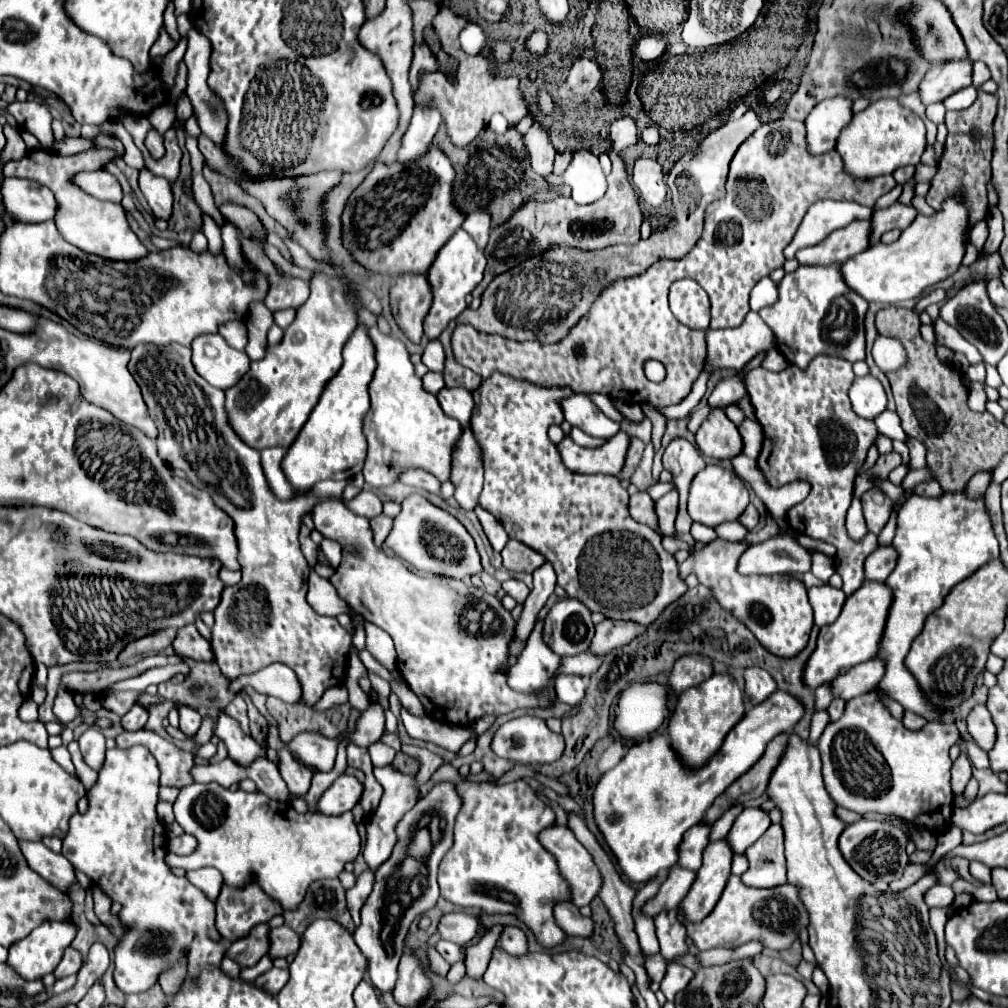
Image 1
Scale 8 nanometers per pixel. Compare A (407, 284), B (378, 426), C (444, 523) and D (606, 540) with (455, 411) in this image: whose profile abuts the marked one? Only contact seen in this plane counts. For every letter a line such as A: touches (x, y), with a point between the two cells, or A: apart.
A: apart
B: touches (446, 413)
C: apart
D: touches (473, 410)

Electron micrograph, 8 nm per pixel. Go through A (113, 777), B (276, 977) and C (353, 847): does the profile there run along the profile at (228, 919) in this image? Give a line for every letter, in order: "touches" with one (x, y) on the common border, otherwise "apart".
A: touches (214, 921)
B: apart
C: touches (260, 886)

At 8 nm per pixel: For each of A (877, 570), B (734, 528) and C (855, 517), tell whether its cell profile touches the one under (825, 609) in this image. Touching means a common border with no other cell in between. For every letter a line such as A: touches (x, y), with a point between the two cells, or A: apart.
A: apart
B: apart
C: apart

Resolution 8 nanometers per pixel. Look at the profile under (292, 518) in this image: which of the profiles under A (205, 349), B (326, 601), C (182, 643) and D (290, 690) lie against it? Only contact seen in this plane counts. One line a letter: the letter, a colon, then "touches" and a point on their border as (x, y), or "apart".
A: touches (207, 380)
B: touches (309, 603)
C: touches (212, 649)
D: touches (285, 665)

